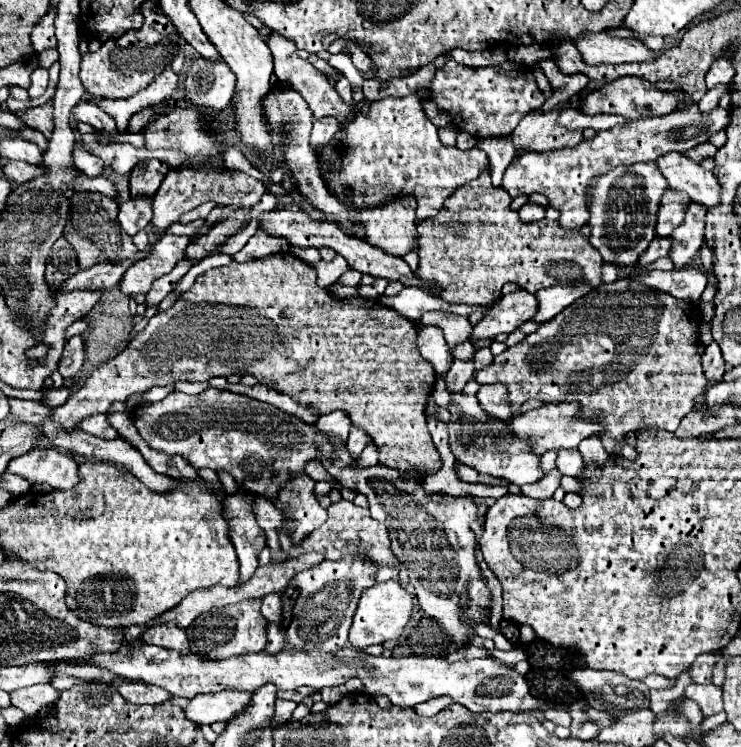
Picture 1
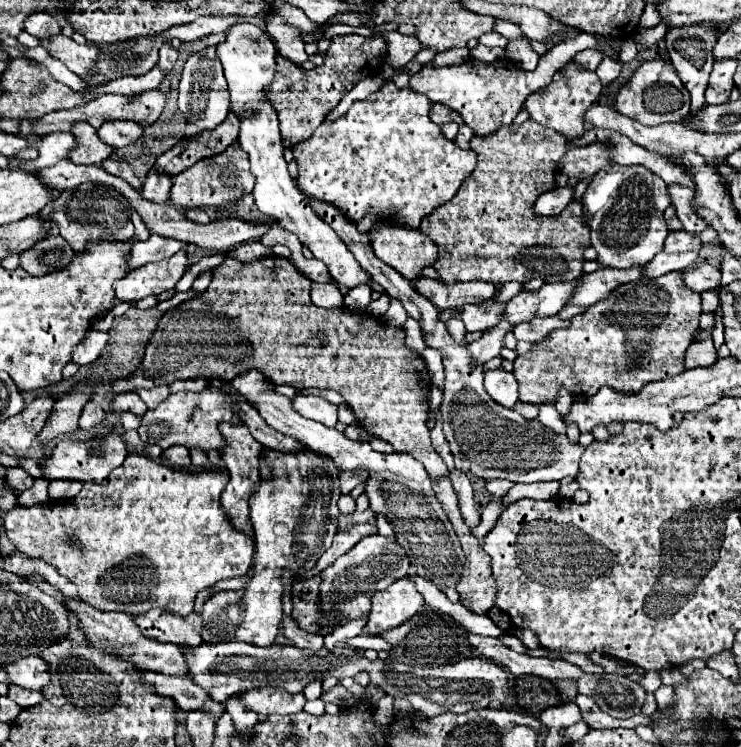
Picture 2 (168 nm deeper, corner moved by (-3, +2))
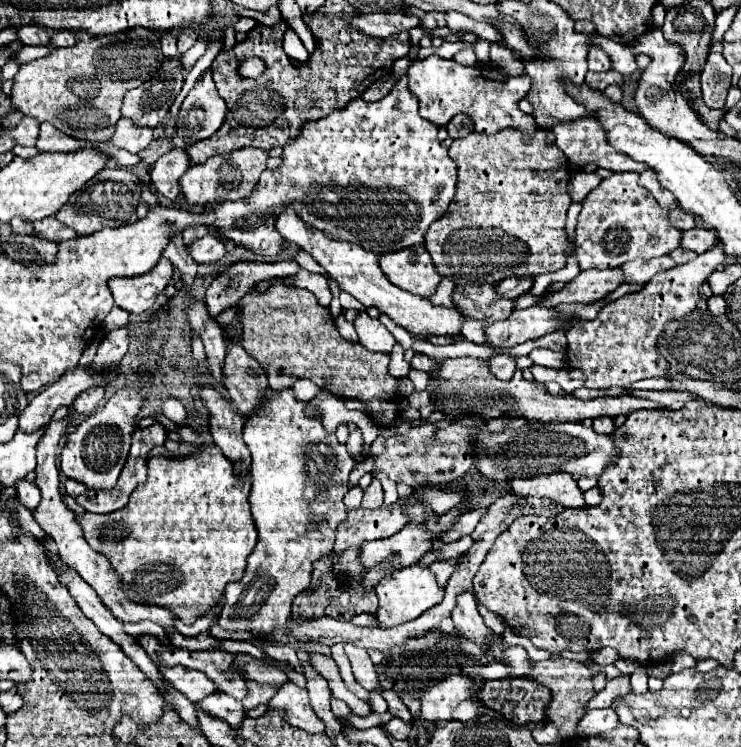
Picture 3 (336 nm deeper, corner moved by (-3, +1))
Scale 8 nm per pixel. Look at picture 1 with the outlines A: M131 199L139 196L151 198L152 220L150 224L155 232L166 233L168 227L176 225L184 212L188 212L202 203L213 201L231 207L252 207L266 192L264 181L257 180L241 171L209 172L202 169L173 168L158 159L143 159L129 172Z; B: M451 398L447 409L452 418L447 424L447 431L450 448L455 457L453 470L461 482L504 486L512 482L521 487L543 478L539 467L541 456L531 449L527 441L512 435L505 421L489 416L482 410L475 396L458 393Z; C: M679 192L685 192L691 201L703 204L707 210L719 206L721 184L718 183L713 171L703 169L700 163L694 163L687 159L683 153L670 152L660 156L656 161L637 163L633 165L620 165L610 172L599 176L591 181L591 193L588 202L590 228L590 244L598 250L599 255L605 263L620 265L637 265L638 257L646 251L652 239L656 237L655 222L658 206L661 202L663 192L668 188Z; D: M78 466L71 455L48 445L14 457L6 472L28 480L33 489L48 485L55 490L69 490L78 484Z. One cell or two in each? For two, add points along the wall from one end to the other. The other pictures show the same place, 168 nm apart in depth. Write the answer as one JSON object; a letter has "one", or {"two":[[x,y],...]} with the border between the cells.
{"A":{"two":[[169,169],[159,184],[151,199]]},"B":{"two":[[455,460],[457,459],[482,473],[502,478],[508,483]]},"C":{"two":[[656,161],[655,164],[658,170],[669,186]]},"D":"one"}

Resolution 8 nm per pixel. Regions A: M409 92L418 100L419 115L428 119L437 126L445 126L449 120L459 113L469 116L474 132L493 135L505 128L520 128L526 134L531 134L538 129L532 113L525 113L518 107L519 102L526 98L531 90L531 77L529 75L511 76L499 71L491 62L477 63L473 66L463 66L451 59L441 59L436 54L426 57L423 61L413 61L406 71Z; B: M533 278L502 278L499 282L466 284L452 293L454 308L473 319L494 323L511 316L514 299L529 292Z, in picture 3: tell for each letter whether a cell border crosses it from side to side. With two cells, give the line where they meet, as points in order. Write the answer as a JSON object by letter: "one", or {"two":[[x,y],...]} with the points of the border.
{"A":"one","B":{"two":[[493,283],[494,289],[502,297],[513,300]]}}

